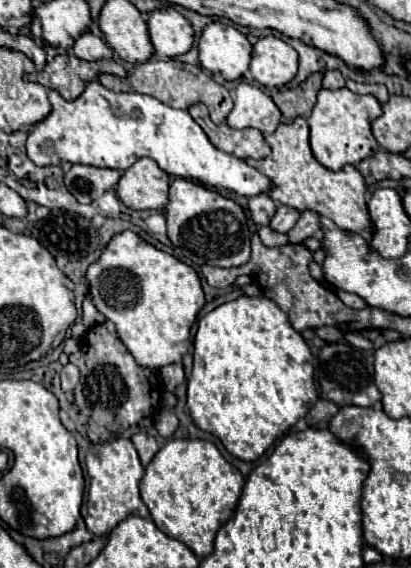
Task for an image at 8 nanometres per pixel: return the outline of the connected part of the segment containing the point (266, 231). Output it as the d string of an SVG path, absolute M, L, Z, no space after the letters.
M259 227L259 237L261 237L261 243L265 247L279 247L279 245L287 245L289 243L285 233L271 231L269 227Z

